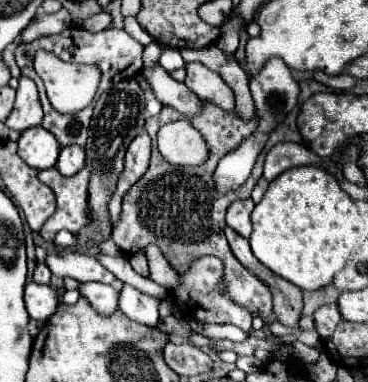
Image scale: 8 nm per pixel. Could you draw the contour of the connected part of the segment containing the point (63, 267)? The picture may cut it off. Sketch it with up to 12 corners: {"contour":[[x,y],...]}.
{"contour":[[47,254],[55,276],[113,284],[99,260],[83,254]]}

